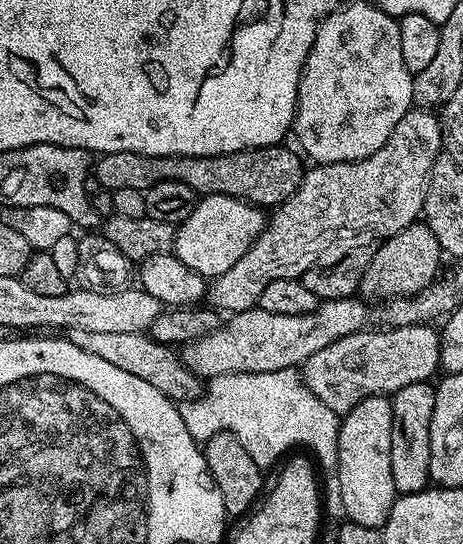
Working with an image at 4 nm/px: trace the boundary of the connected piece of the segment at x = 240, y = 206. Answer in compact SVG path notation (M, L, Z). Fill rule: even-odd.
M204 195L200 198L197 209L193 209L193 213L189 213L189 217L178 224L173 253L185 261L189 269L205 277L229 273L229 269L233 269L233 265L237 265L237 261L249 253L264 226L264 208L228 195Z

